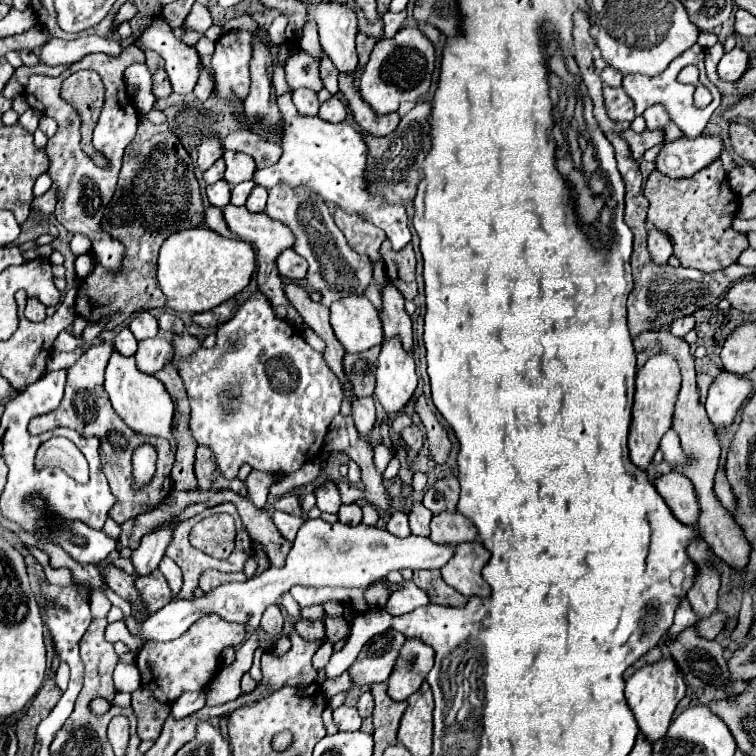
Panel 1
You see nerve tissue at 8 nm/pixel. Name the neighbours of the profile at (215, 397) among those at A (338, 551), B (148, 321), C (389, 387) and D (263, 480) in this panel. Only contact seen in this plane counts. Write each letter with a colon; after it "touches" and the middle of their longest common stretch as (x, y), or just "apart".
A: apart
B: apart
C: apart
D: touches (263, 471)

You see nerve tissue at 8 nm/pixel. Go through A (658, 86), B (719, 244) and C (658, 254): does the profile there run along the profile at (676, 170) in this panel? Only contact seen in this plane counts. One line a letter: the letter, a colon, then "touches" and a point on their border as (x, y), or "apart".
A: touches (692, 137)
B: touches (684, 177)
C: apart

